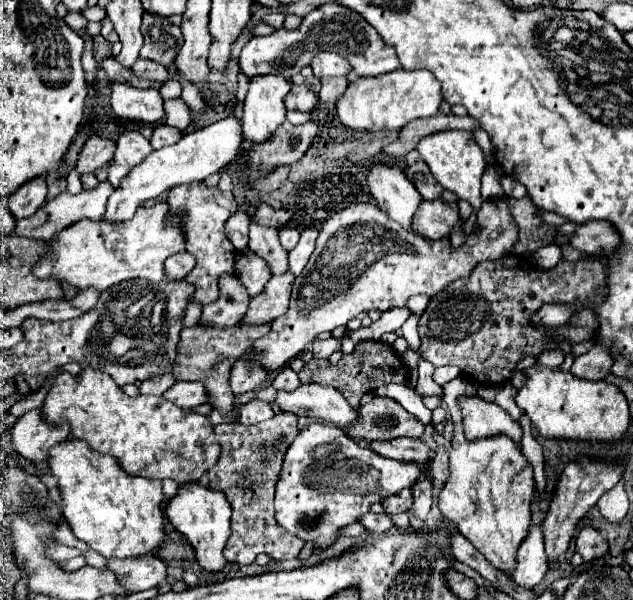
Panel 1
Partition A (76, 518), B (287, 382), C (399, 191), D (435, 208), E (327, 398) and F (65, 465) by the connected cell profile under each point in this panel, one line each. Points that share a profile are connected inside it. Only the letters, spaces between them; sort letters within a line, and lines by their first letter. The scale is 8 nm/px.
A F
B
C
D
E

